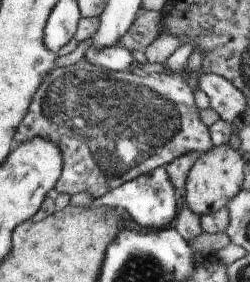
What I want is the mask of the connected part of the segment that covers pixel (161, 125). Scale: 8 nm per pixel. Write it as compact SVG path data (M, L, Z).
M185 43L167 61L167 72L151 75L140 72L114 71L103 65L93 64L85 56L77 66L59 67L46 79L36 94L32 108L24 124L20 126L16 138L17 145L35 137L53 139L63 150L66 165L56 193L78 195L91 190L91 194L101 194L103 175L110 190L123 186L126 182L167 167L176 158L192 152L203 154L213 150L215 143L212 130L201 120L201 109L195 103L195 91L187 82L189 58L195 52L194 43Z

